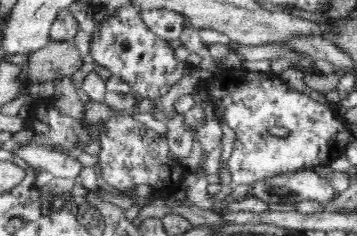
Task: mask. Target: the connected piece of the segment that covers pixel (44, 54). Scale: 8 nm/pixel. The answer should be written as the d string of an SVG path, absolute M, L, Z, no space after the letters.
M50 41L47 46L28 55L28 83L71 77L84 62L73 42Z

